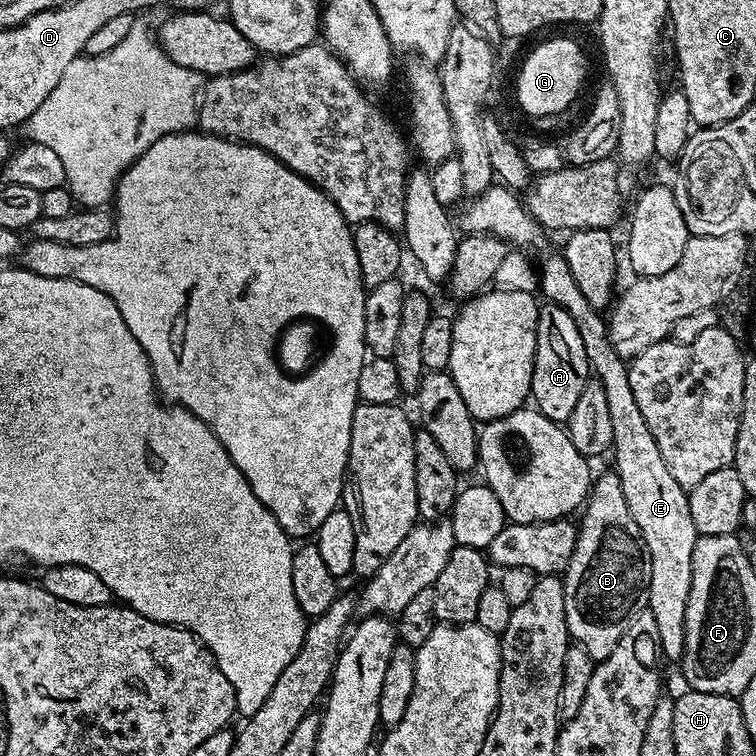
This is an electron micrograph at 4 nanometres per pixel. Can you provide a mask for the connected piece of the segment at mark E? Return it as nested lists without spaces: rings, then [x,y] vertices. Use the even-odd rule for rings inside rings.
[[[559,251],[539,261],[538,288],[541,293],[544,291],[543,299],[547,303],[562,306],[562,310],[574,318],[582,346],[586,346],[589,369],[606,390],[610,427],[614,430],[610,449],[611,455],[616,455],[614,470],[622,482],[626,506],[630,506],[630,514],[634,514],[634,522],[638,522],[638,530],[642,530],[642,538],[650,554],[647,611],[652,612],[652,624],[656,627],[661,654],[672,662],[679,662],[686,646],[686,602],[690,598],[690,570],[694,566],[694,546],[698,535],[694,518],[690,518],[688,492],[674,482],[674,474],[670,474],[662,459],[662,450],[658,450],[658,442],[654,442],[654,434],[650,434],[650,426],[646,418],[642,418],[642,410],[638,410],[634,390],[630,390],[628,364],[610,342],[607,319],[598,309],[590,306],[590,302],[586,302],[582,290],[578,290],[578,285],[574,283],[574,274],[570,274],[570,266],[566,266]]]

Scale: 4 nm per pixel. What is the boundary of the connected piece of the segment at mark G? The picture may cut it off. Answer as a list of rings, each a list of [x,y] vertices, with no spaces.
[[[556,36],[553,40],[548,40],[545,44],[540,44],[524,60],[524,65],[520,68],[520,77],[516,80],[516,100],[520,103],[520,108],[529,118],[545,116],[546,114],[558,114],[566,110],[572,104],[577,103],[576,95],[580,92],[580,87],[584,84],[584,52],[572,40],[567,40],[564,36]]]

